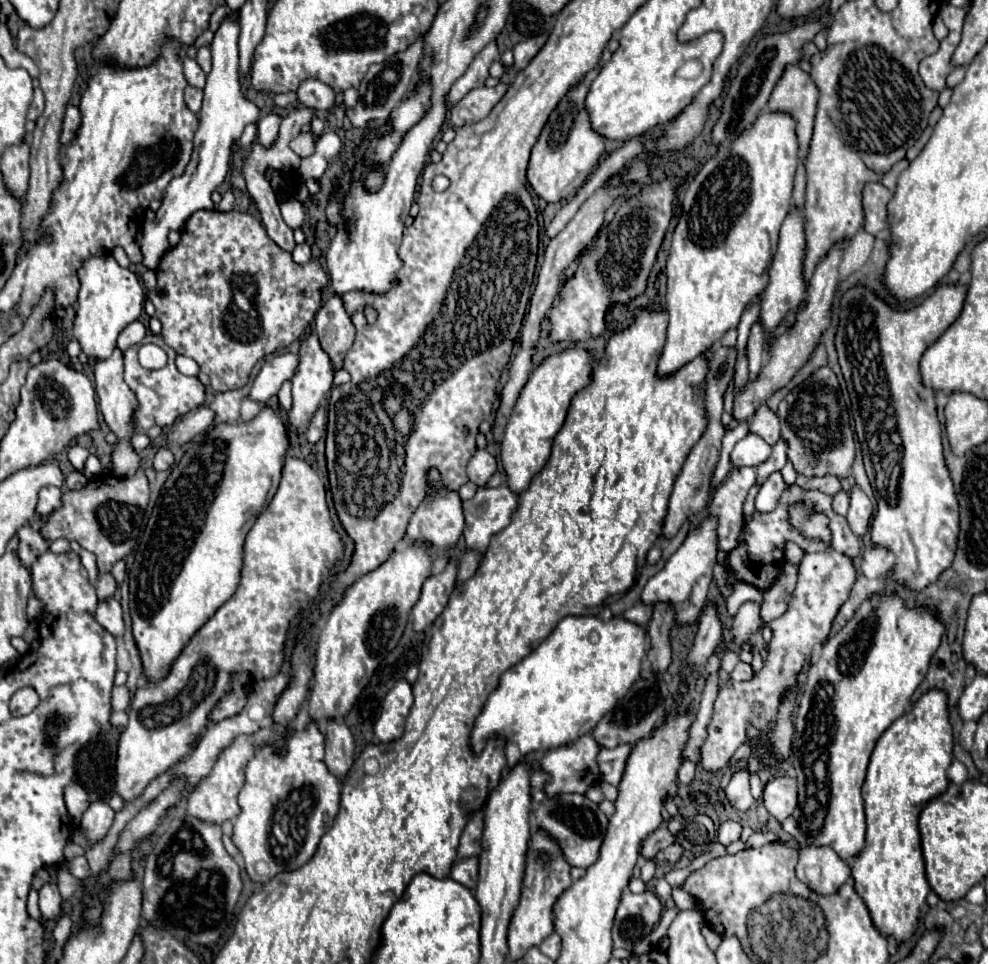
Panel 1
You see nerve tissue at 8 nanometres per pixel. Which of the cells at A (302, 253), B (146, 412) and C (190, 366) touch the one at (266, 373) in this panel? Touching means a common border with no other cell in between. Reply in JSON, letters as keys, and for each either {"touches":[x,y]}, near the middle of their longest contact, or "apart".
{"A":"apart","B":"apart","C":"apart"}

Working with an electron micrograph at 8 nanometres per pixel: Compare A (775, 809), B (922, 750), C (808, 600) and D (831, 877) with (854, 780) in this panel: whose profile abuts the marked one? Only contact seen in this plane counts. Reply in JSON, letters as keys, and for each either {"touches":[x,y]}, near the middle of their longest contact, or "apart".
{"A":{"touches":[797,799]},"B":{"touches":[863,784]},"C":{"touches":[822,643]},"D":{"touches":[829,847]}}

